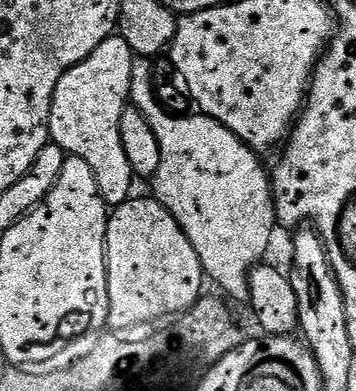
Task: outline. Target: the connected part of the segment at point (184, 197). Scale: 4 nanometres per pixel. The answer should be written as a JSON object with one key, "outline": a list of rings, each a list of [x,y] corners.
{"outline":[[[145,57],[133,60],[131,103],[141,110],[143,117],[147,117],[151,129],[155,129],[155,137],[159,137],[159,169],[151,180],[153,197],[175,217],[176,223],[183,229],[184,235],[199,255],[206,276],[221,285],[224,296],[230,302],[239,303],[242,307],[248,306],[249,274],[264,260],[262,258],[271,245],[273,231],[277,229],[277,214],[274,211],[268,170],[265,171],[261,165],[260,156],[239,141],[239,137],[235,137],[235,133],[228,131],[219,121],[200,113],[185,115],[182,119],[177,115],[168,115],[161,108],[160,101],[153,96],[153,83],[149,80],[149,63],[150,60]]]}

